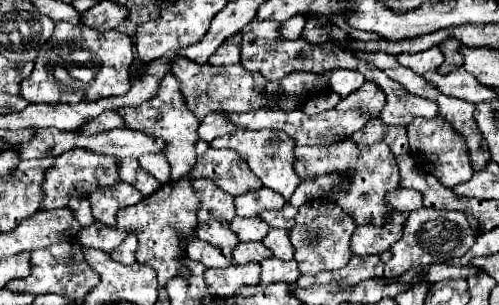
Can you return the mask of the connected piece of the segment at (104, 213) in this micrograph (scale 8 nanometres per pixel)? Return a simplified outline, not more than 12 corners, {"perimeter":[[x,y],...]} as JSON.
{"perimeter":[[126,182],[88,196],[98,222],[112,226],[124,204],[142,194]]}

